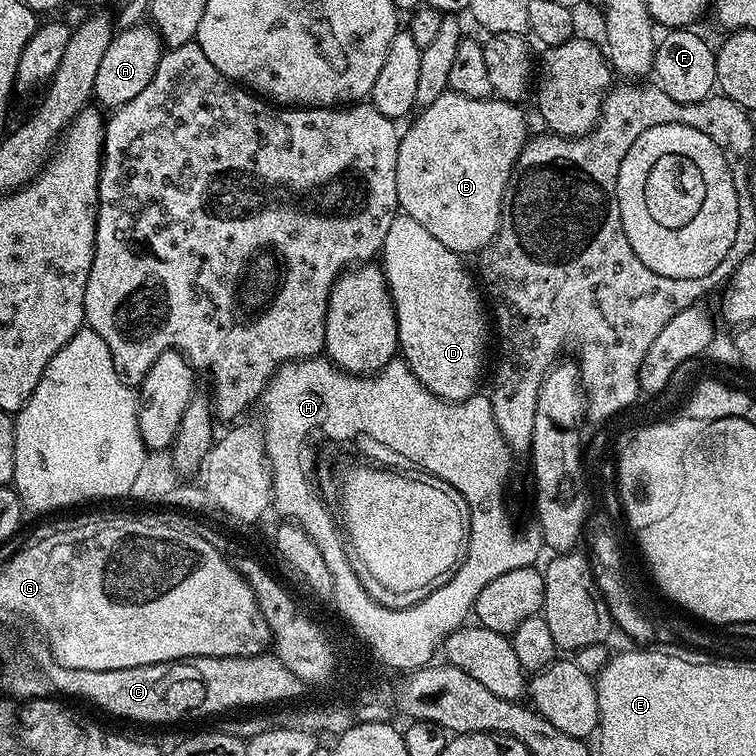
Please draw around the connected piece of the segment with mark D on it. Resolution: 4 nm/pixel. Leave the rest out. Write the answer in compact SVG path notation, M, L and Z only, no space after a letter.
M397 214L386 230L382 249L384 279L392 295L392 305L398 322L399 355L408 364L420 383L444 400L464 400L477 395L480 367L486 364L486 304L475 275L468 273L461 253L451 252L430 230L425 230L414 218Z

